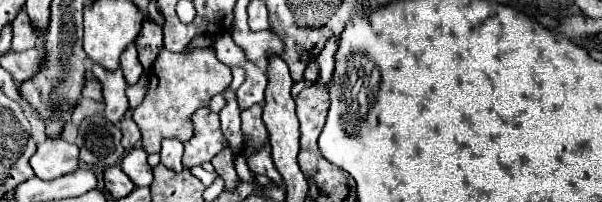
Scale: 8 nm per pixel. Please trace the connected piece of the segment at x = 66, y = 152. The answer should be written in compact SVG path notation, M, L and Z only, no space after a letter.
M48 138L38 144L38 150L30 158L30 166L42 180L54 180L70 174L78 170L78 146L60 138Z

